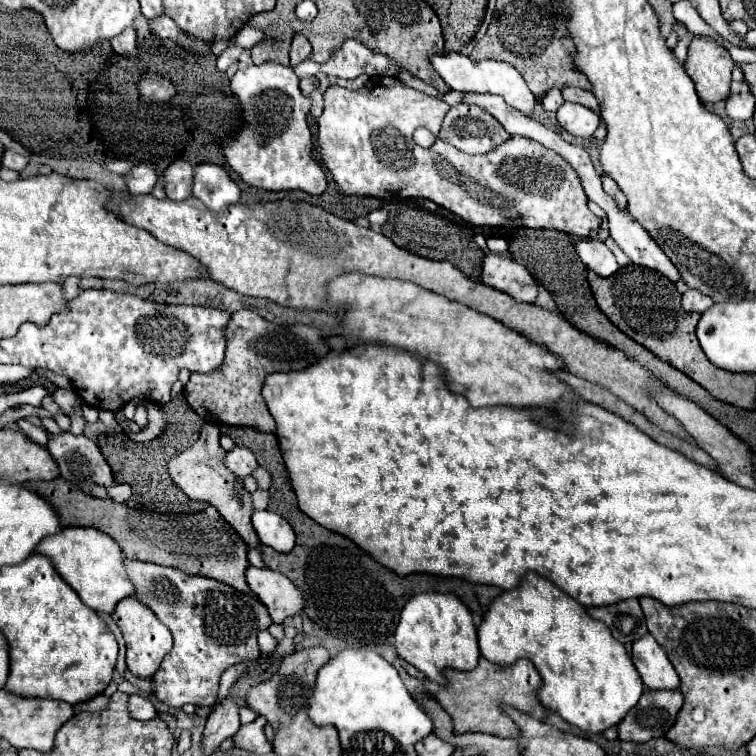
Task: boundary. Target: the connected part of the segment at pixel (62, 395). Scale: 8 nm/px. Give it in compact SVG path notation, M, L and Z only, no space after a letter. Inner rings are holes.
M56 389L56 391L52 393L52 397L60 403L60 407L64 407L66 415L72 415L72 409L74 409L76 399L78 399L78 395L76 395L72 389L70 389L70 391L66 391L66 389Z

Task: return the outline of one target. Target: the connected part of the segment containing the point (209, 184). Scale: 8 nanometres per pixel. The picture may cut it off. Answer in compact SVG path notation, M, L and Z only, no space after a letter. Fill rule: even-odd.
M204 165L194 169L194 197L210 211L220 211L240 199L240 189L222 167Z

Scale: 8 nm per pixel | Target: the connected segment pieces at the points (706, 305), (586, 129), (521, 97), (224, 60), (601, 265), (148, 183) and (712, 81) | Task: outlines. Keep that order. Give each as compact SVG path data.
M688 289L684 295L682 295L682 307L684 307L684 311L688 311L688 313L704 313L706 309L710 309L712 307L712 299L710 297L706 297L706 295L702 295L700 291L696 291L696 289Z
M564 103L556 115L558 115L558 123L562 129L582 139L592 137L592 133L600 125L600 115L578 103Z
M448 53L448 55L434 55L432 59L434 69L440 73L440 77L454 89L454 91L472 91L472 93L490 93L490 95L500 95L504 97L504 101L518 109L524 111L524 115L532 117L538 109L538 99L536 95L528 89L526 81L522 79L522 75L508 63L502 61L492 61L492 59L484 59L484 61L470 61L468 57L460 55L460 53Z
M229 45L222 54L217 58L217 67L219 71L226 72L228 65L237 63L243 49L240 47Z
M580 239L576 243L576 251L578 251L578 257L582 259L582 263L600 277L610 277L620 269L612 251L598 239L590 239L590 241Z
M136 165L136 167L126 175L128 191L134 193L134 195L152 193L156 181L158 181L158 175L156 175L156 171L150 169L148 165Z
M694 39L688 47L686 71L696 83L696 93L702 103L718 103L730 95L734 61L730 53L708 39Z

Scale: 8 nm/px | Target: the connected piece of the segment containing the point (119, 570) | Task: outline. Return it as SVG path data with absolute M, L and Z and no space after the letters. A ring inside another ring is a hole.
M68 527L60 535L54 535L52 539L46 539L40 543L36 553L44 553L52 559L56 571L62 575L62 579L74 587L74 591L80 595L80 599L98 613L112 613L116 603L120 603L126 597L132 597L136 593L124 565L124 551L120 545L110 537L104 535L98 529L80 529L80 527Z

